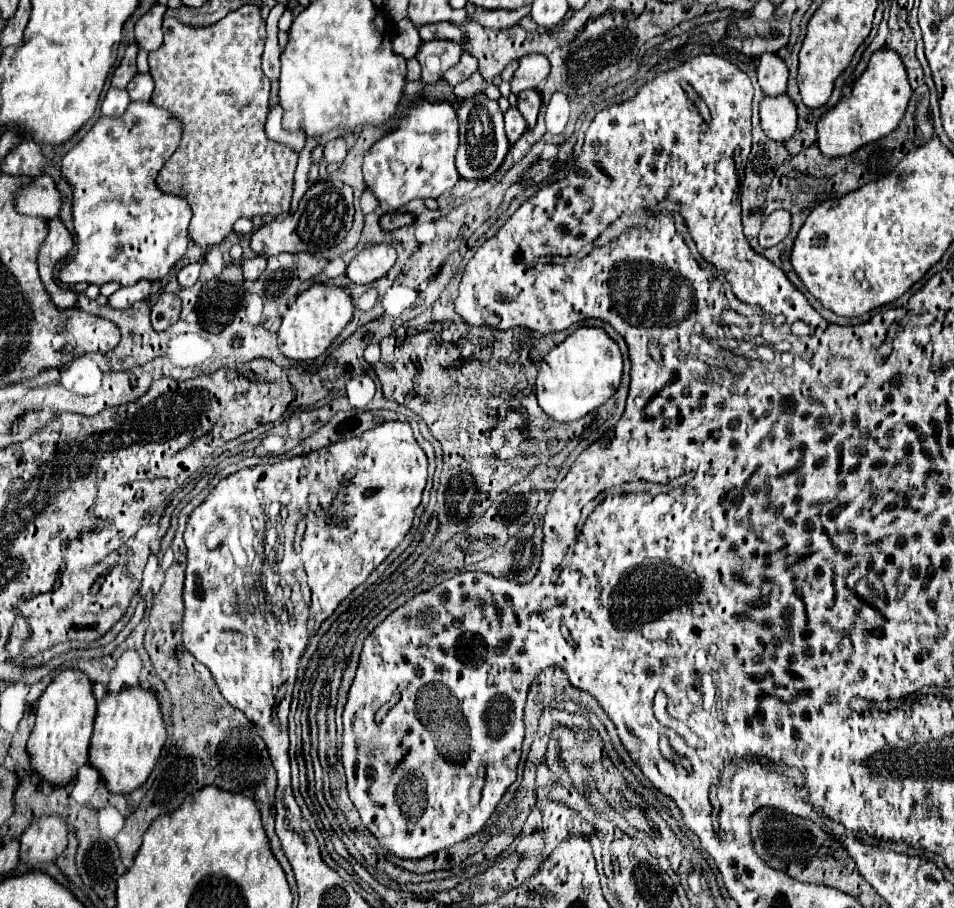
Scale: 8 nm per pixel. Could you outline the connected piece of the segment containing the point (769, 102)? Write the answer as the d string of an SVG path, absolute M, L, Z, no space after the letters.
M784 94L778 98L764 96L760 102L760 126L768 138L782 144L796 132L796 106Z

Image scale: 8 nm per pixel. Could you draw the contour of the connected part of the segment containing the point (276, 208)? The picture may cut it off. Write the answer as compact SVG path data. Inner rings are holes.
M240 6L208 28L190 28L174 18L166 18L162 32L164 44L158 50L150 52L148 58L150 74L154 78L152 104L166 110L168 114L174 114L182 122L182 140L176 152L158 172L156 186L164 194L182 196L188 200L192 208L190 238L194 246L206 250L220 244L232 232L232 226L238 218L256 220L266 214L272 218L288 214L298 154L290 152L286 146L270 142L264 132L268 118L270 82L260 68L266 42L266 26L260 18L258 6Z

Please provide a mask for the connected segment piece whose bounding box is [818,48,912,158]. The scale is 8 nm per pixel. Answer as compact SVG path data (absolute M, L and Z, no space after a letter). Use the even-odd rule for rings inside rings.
M876 50L870 58L868 68L856 80L852 94L848 100L840 100L830 112L826 112L818 120L818 148L826 158L850 156L858 148L888 136L902 122L908 102L912 96L912 88L908 82L908 74L904 62L894 50Z

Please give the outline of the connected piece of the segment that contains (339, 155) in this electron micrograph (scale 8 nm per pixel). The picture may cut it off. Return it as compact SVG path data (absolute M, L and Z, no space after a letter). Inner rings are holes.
M330 140L326 146L324 146L324 162L326 164L342 164L344 158L346 158L346 140Z

